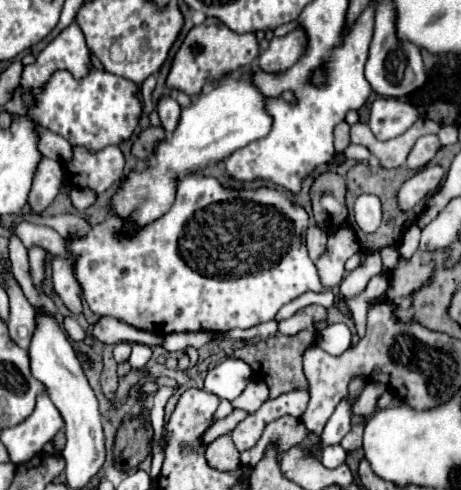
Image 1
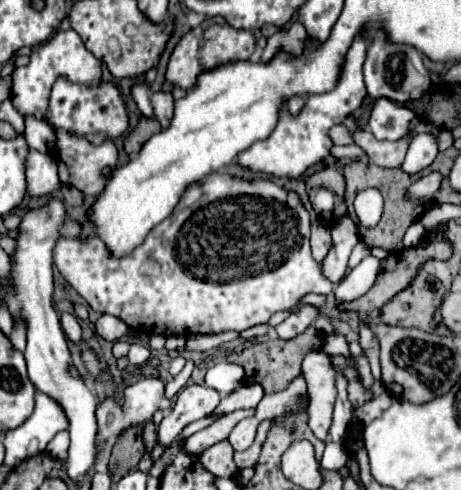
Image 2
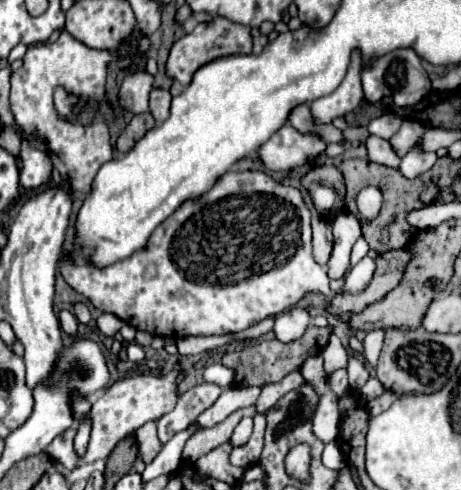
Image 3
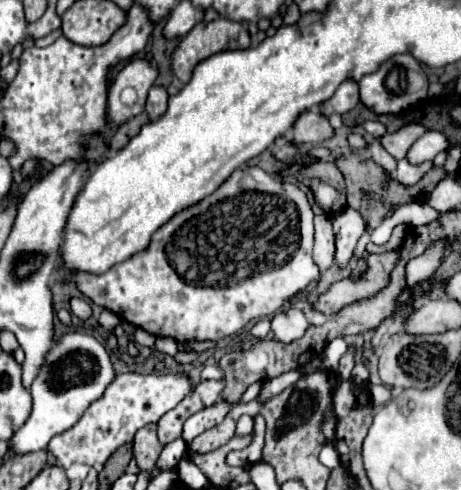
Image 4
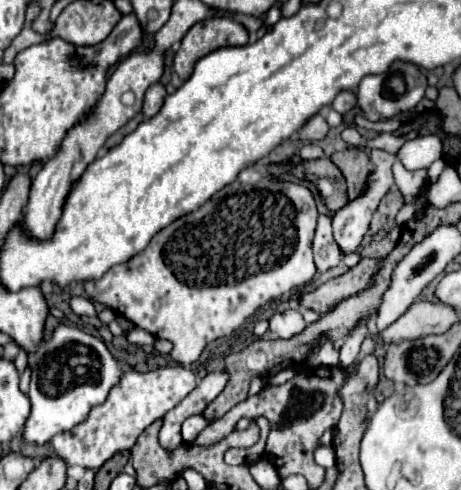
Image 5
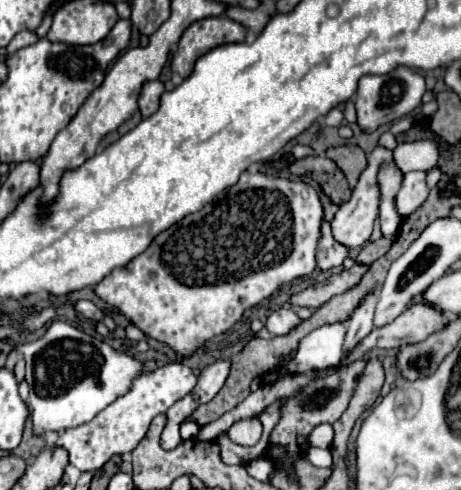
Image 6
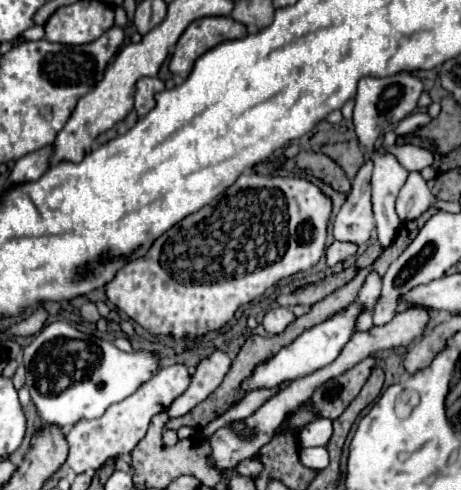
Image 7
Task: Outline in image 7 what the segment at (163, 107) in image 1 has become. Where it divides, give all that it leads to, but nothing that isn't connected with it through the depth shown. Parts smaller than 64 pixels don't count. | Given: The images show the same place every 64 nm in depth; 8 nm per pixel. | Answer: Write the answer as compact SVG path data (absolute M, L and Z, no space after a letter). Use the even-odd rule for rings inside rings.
M140 78L136 82L134 92L134 110L138 116L146 116L154 108L154 94L164 90L164 82L160 78Z

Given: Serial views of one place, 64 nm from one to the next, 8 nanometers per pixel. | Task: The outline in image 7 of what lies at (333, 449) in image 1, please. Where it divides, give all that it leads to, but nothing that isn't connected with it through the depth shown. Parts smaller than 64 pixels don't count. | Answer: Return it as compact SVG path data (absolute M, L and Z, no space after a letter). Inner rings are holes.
M300 448L300 462L306 468L320 470L328 466L328 452L326 448Z

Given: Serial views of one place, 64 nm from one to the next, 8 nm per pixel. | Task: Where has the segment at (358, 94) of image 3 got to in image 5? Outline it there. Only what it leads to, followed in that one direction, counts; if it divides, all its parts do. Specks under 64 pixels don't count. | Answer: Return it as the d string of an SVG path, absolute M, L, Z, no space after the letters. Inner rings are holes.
M340 92L340 94L336 96L336 100L332 102L332 108L334 108L336 112L340 112L340 114L350 112L354 106L356 106L356 98L354 98L352 92Z

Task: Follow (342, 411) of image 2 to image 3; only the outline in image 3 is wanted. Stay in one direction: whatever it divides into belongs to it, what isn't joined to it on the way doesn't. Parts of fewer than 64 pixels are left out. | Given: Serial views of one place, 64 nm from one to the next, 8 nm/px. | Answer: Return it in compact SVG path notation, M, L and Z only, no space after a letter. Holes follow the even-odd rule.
M340 368L340 370L336 370L334 374L330 374L330 386L332 386L332 390L338 394L338 396L342 396L350 386L348 386L348 370L346 368Z

